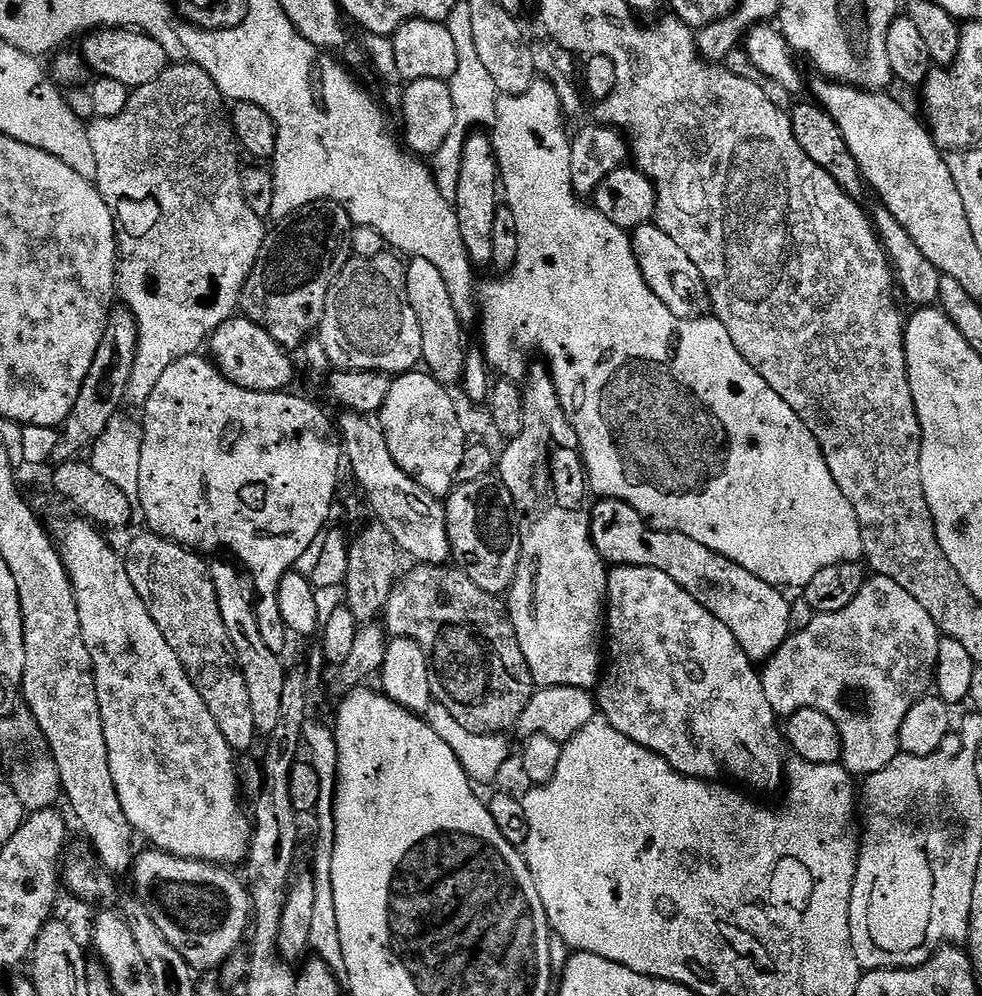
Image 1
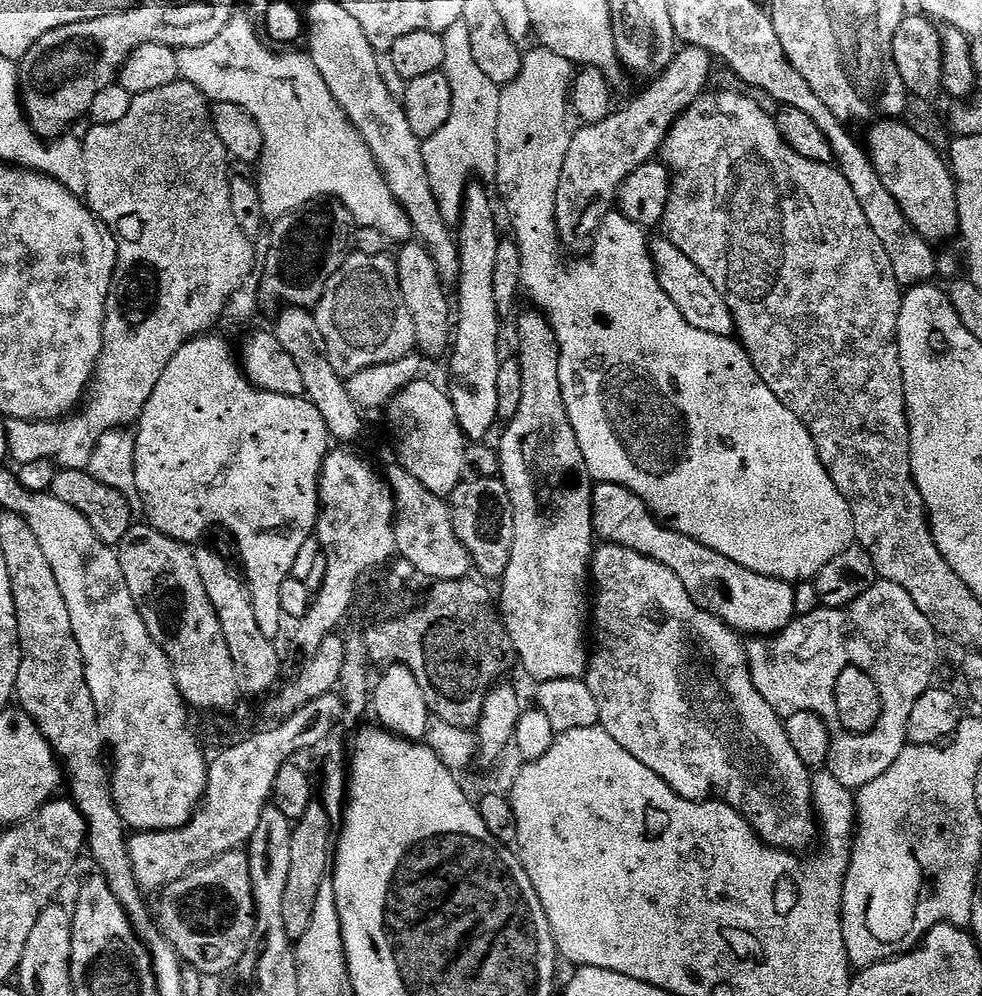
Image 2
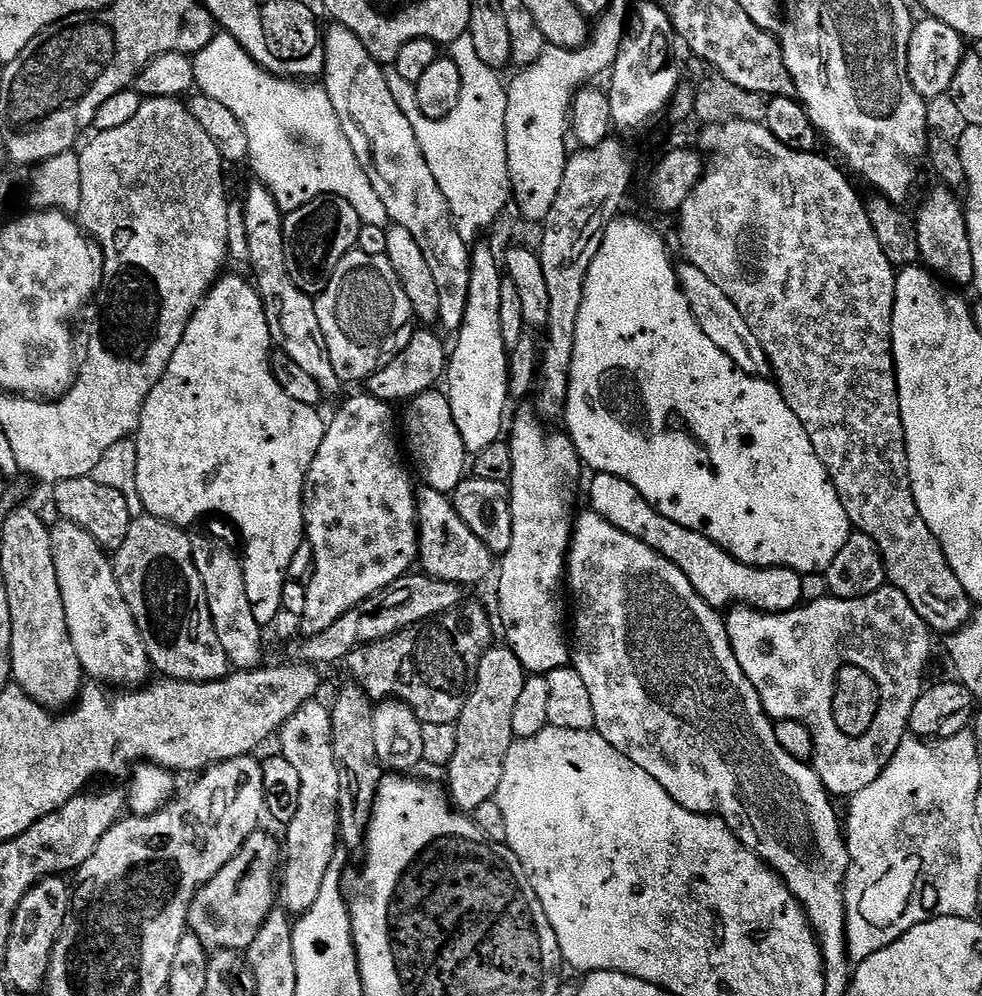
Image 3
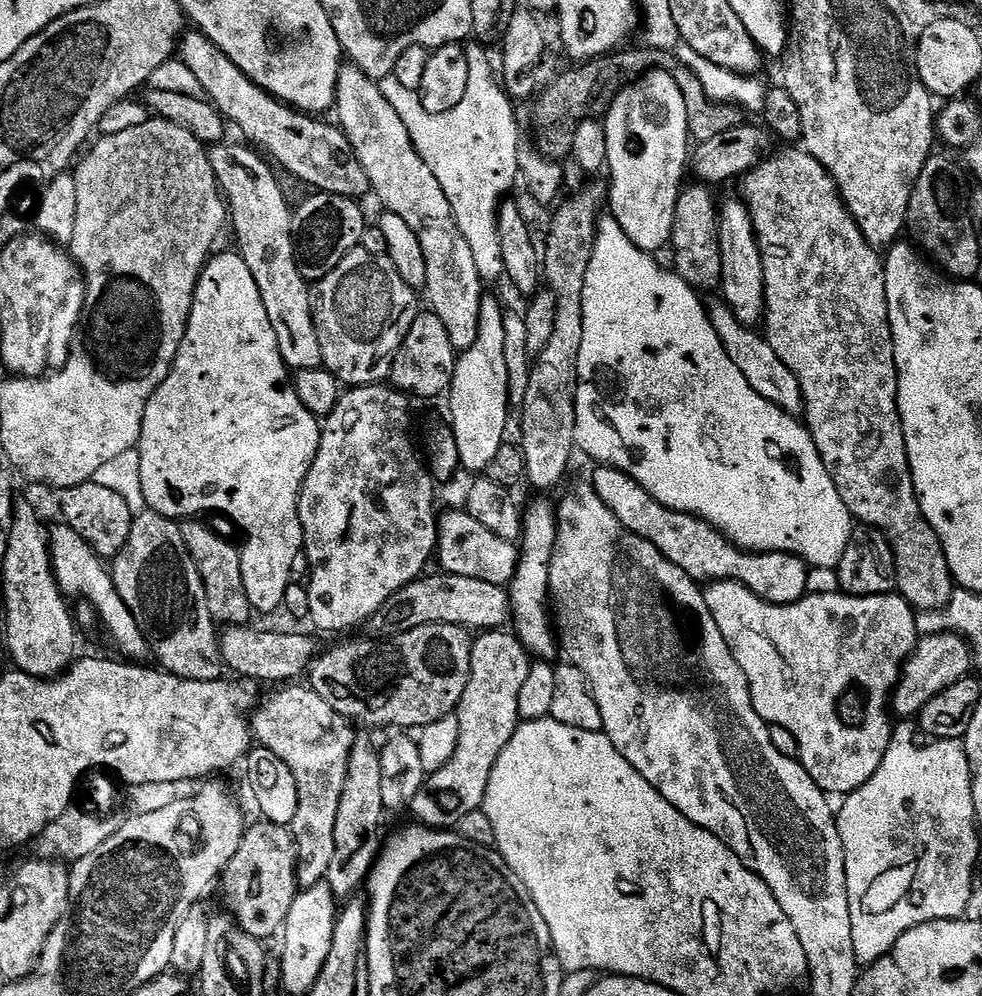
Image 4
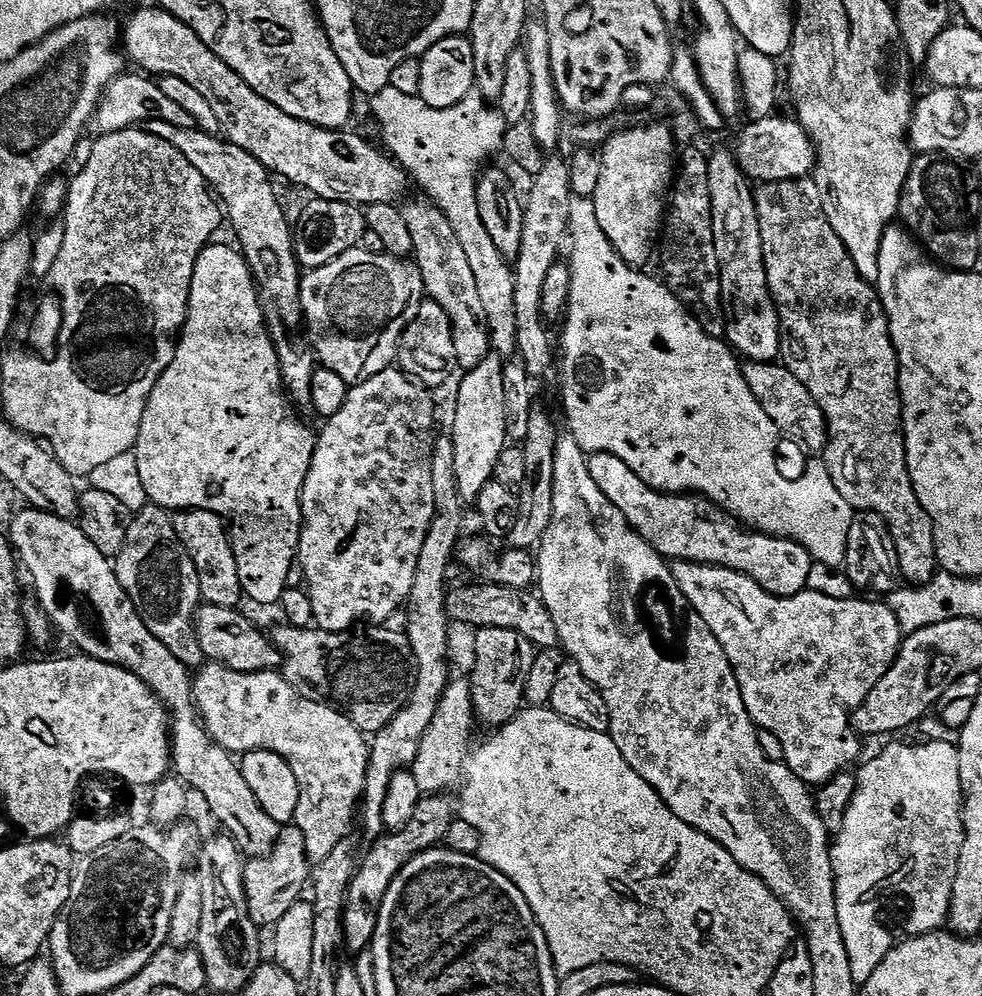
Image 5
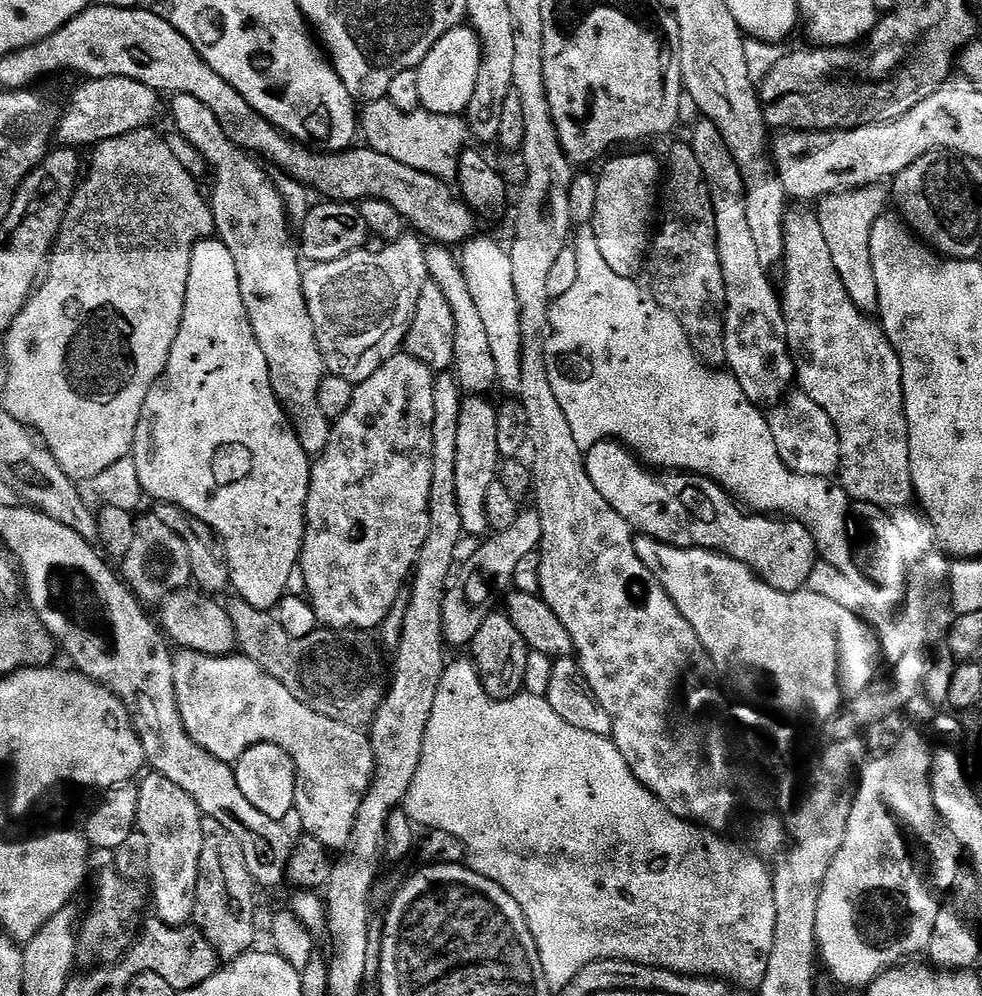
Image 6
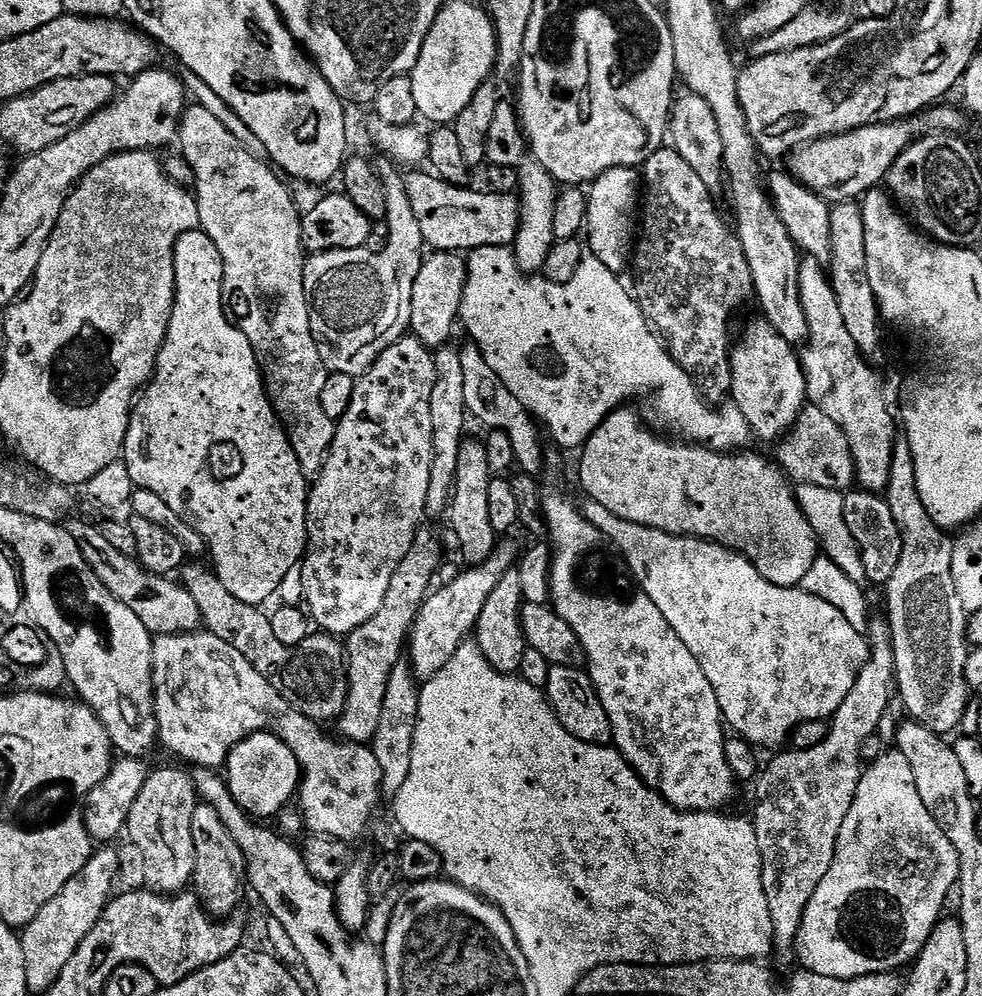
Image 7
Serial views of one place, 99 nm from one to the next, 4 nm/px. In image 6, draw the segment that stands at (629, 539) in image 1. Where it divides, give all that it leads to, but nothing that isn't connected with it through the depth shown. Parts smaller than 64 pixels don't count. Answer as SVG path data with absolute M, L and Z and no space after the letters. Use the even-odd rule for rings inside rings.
M613 439L603 440L587 449L584 461L586 474L590 474L590 482L594 482L598 494L602 494L602 498L606 498L606 502L610 502L610 506L614 506L614 510L618 510L618 514L622 514L624 521L639 535L661 540L675 548L708 548L712 552L726 554L745 564L761 580L774 586L774 590L799 592L807 585L810 572L818 561L818 553L810 530L796 520L745 510L722 485L716 484L708 476L653 470L636 453L628 451Z

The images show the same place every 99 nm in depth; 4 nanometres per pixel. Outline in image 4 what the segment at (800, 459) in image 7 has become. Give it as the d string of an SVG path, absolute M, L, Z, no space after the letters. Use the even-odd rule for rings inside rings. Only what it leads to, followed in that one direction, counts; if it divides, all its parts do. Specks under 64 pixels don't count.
M723 302L712 305L709 303L706 309L708 321L712 323L726 354L730 354L730 362L734 362L734 366L738 366L738 370L742 370L742 378L746 378L746 382L750 382L752 389L762 398L766 398L766 402L778 406L791 416L799 417L803 413L805 403L801 398L798 380L794 378L794 374L788 369L786 362L782 362L782 358L778 358L778 354L774 354L767 339L751 327L740 324L727 304Z

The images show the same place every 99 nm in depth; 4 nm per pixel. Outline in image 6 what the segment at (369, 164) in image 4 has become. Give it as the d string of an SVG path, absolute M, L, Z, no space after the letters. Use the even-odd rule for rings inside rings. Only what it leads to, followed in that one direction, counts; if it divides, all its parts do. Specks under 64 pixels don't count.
M448 246L425 247L426 270L428 279L446 294L446 302L450 302L450 310L454 310L454 375L461 389L468 394L488 394L497 387L494 354L490 354L490 338L486 334L486 326L478 314L478 306L470 295L470 286L466 286L464 269L460 266L457 253Z

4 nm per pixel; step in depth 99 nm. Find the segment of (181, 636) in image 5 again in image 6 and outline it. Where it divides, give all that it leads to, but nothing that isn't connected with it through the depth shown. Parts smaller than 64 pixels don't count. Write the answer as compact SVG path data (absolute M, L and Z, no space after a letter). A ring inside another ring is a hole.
M155 514L140 516L136 522L134 530L134 543L130 545L130 550L122 558L124 572L122 579L137 600L145 605L159 605L172 592L177 592L179 588L189 587L192 580L192 571L190 570L190 554L186 554L186 546L162 518Z

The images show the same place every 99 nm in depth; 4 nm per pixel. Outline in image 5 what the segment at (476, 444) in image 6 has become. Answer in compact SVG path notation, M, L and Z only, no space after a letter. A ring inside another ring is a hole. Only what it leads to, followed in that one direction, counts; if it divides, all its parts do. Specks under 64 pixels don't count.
M489 354L474 366L474 370L464 372L464 381L456 392L456 413L452 416L452 445L454 446L454 474L458 474L458 490L461 497L475 498L482 494L484 487L492 481L498 456L509 443L506 434L506 390L502 390L503 359L495 354Z

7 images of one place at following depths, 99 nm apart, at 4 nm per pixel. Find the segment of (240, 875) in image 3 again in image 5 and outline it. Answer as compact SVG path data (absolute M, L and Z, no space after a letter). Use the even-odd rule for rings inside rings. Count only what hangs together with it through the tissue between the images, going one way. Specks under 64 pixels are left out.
M295 826L281 827L270 854L249 859L244 865L244 889L250 918L261 929L271 929L290 910L301 903L310 884L310 861L302 838L302 830Z

